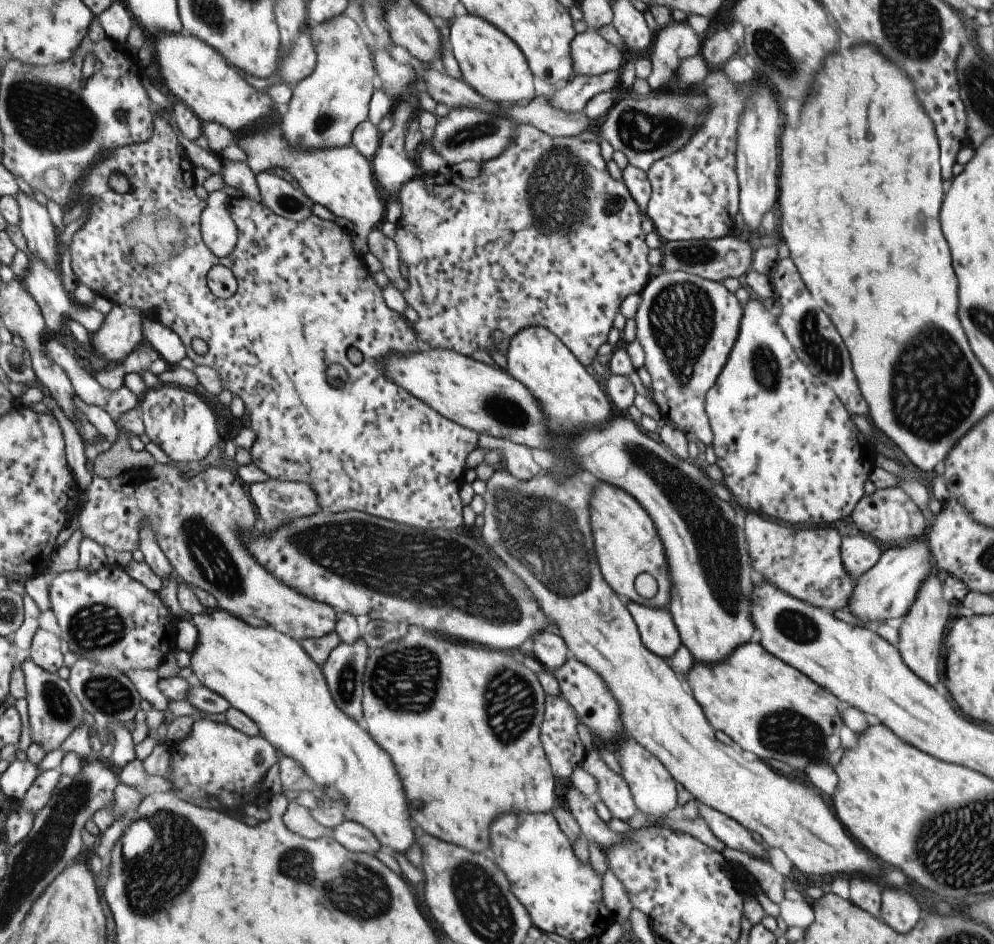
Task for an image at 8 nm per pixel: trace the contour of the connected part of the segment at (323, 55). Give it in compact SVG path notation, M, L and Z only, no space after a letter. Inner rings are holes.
M343 13L315 26L307 24L305 30L309 32L315 46L315 66L309 76L291 87L290 100L283 107L284 111L278 115L281 138L285 138L285 142L289 142L291 146L297 146L299 150L339 148L349 145L355 127L367 119L367 105L374 91L371 80L376 70L371 53L363 42L355 20Z

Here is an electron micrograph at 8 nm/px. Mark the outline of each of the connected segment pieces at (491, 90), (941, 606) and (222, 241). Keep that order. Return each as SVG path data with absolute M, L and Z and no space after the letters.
M464 11L453 17L447 27L450 51L461 70L463 81L477 94L503 104L517 104L521 100L528 103L535 96L533 75L525 56L503 31Z
M931 572L921 586L917 588L917 596L909 610L903 614L900 624L896 624L898 629L898 644L895 648L900 654L905 666L917 678L921 678L929 686L937 686L939 682L939 672L937 672L937 662L939 662L939 652L941 652L941 642L943 642L943 632L947 624L948 608L947 601L941 597L943 577L939 572Z
M221 189L207 195L205 208L199 217L200 236L207 250L216 257L224 257L235 246L237 231L229 218L226 202L229 196Z

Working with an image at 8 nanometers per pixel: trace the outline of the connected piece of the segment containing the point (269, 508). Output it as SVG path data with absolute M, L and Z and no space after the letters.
M271 479L265 480L265 482L248 484L247 492L249 492L251 504L255 506L259 518L265 520L265 528L267 530L275 528L275 524L279 528L281 526L279 522L289 522L289 520L295 520L295 518L305 518L307 514L313 516L313 514L319 512L315 492L313 492L313 488L309 484Z

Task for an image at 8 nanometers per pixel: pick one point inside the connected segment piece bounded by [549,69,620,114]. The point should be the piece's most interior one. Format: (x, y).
(572, 97)

